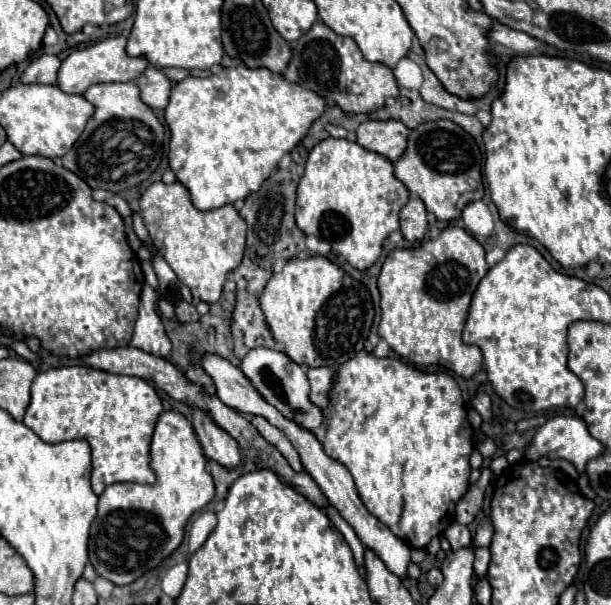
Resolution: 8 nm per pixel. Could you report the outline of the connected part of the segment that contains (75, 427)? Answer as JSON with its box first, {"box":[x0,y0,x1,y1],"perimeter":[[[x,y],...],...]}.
{"box":[24,366,162,496],"perimeter":[[[64,366],[40,372],[32,382],[32,400],[24,424],[48,444],[86,440],[92,450],[92,490],[100,496],[114,482],[154,484],[150,442],[162,402],[142,378],[108,374],[88,366]]]}

